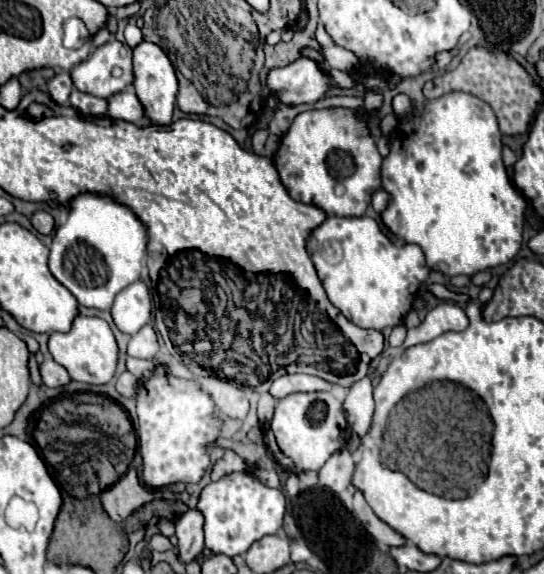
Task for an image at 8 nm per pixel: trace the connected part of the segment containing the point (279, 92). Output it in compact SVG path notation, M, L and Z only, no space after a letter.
M301 58L289 66L273 68L267 74L269 94L265 96L267 108L277 110L277 104L299 106L315 104L329 88L329 78L309 58Z

